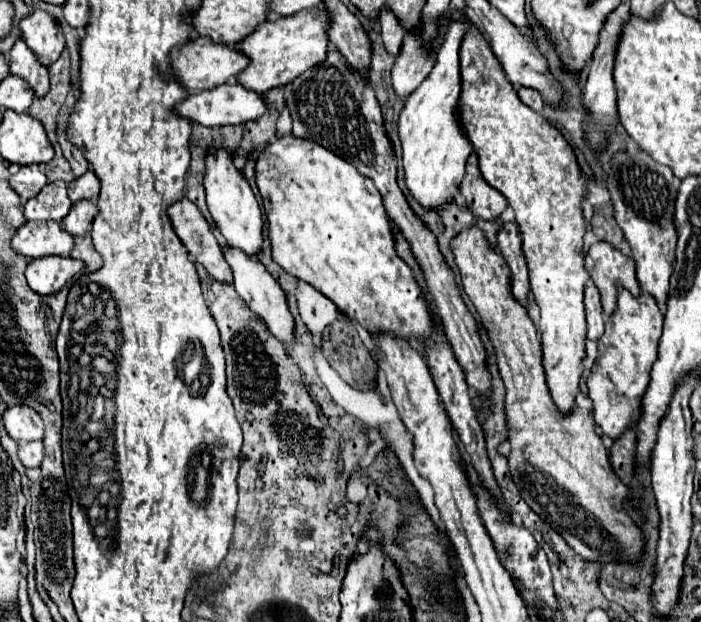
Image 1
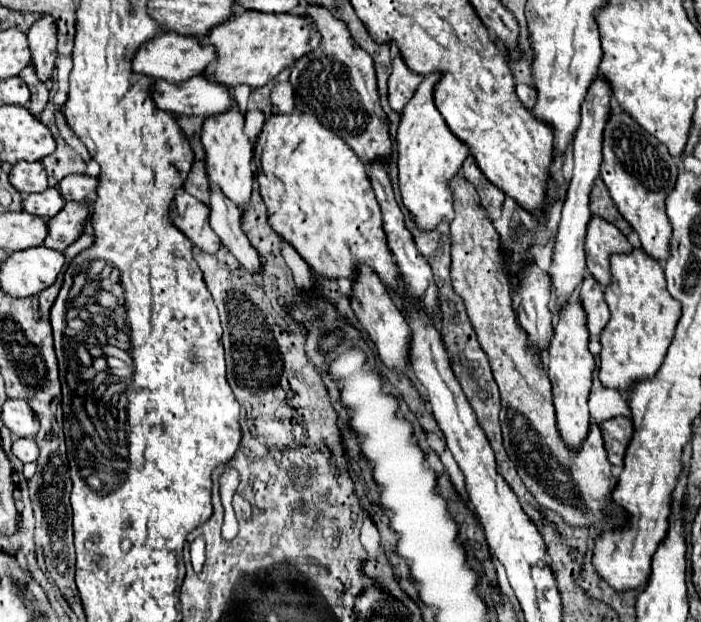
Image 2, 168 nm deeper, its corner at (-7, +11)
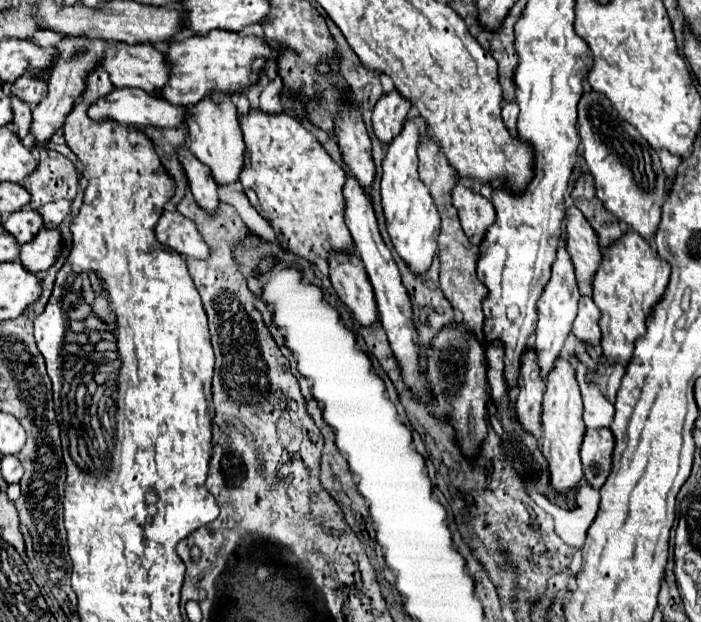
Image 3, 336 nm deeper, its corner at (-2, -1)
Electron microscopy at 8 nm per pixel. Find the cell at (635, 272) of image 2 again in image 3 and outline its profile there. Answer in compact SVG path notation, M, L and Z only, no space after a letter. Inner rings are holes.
M634 230L624 232L612 246L604 250L600 268L592 278L592 298L600 308L598 324L602 328L604 364L628 364L636 336L644 334L644 316L648 316L648 308L660 300L660 292L664 292L664 284L668 284L668 276L670 264L662 260Z

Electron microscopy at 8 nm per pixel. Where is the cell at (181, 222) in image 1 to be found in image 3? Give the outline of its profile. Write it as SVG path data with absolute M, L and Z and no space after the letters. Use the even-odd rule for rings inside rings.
M164 212L154 232L160 244L176 250L178 254L192 258L208 258L208 246L196 230L196 224L180 212Z

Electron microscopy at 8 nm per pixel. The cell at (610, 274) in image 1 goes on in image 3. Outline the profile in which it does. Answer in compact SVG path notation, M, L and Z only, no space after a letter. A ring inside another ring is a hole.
M576 206L566 208L564 234L566 234L566 250L574 264L576 280L590 282L602 260L602 252L598 248L596 232L590 228L584 214Z

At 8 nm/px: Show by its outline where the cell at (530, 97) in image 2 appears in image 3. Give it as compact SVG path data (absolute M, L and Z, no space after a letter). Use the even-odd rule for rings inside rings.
M512 102L512 104L504 104L502 106L502 120L504 120L504 126L508 128L508 132L514 136L516 134L516 118L518 118L518 106Z

